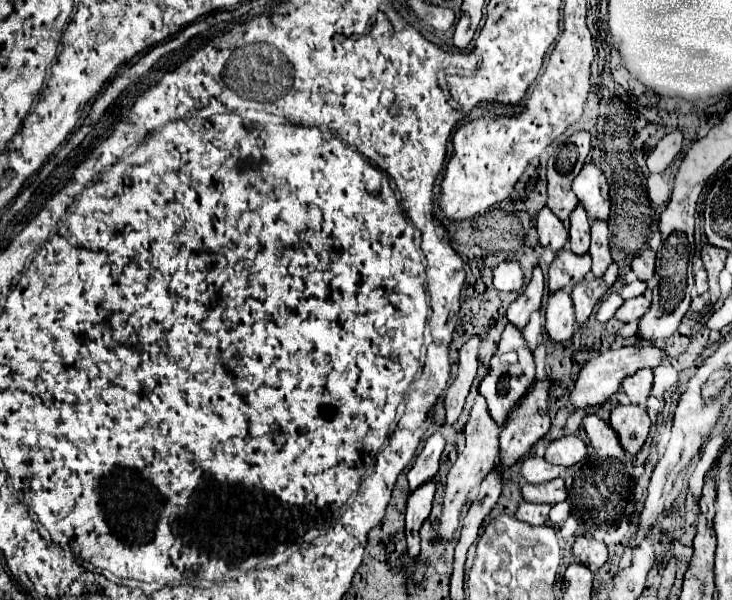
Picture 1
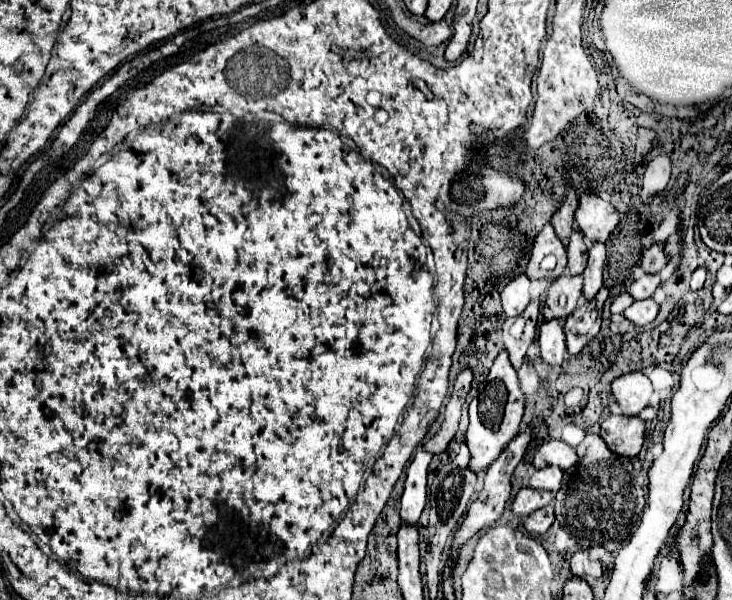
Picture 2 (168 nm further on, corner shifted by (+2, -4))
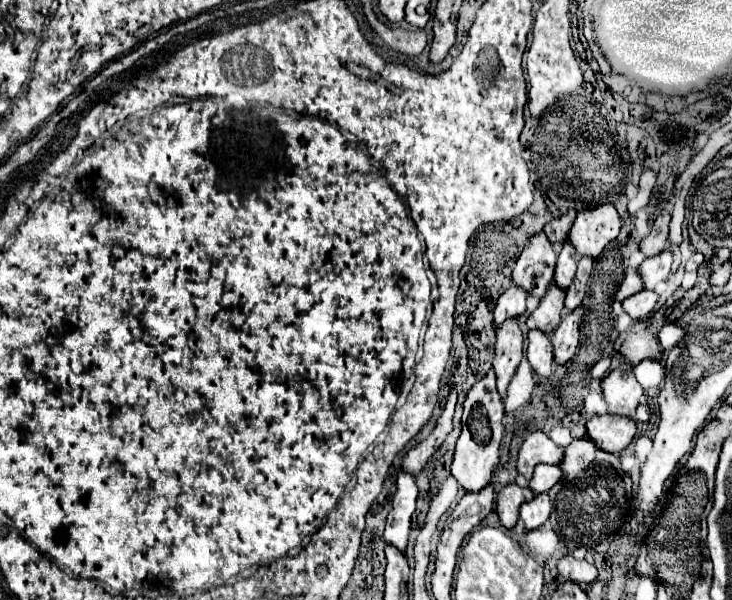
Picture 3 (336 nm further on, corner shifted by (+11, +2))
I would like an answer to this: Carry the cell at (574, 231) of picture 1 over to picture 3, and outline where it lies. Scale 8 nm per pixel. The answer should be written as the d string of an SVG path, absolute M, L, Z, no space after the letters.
M566 241L562 247L562 253L558 255L558 265L556 265L556 275L554 275L556 287L568 289L568 285L572 283L574 273L576 273L576 261L578 261L576 249L572 247L570 241Z

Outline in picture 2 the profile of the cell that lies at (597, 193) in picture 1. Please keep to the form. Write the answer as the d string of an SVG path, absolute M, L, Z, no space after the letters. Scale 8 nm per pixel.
M583 193L575 211L577 227L583 231L589 243L607 241L619 223L619 213L611 203L605 203L597 193Z

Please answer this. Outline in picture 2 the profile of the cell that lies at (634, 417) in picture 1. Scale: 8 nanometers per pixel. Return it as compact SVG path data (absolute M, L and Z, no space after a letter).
M609 415L601 423L599 435L605 439L607 447L613 453L623 457L635 457L643 447L645 421L629 415Z

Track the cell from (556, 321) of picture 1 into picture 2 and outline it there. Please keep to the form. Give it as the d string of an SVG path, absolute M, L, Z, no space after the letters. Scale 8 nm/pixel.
M551 319L545 321L539 327L539 347L541 347L541 357L549 365L561 365L567 347L565 347L565 331L563 331L563 321L561 319Z

